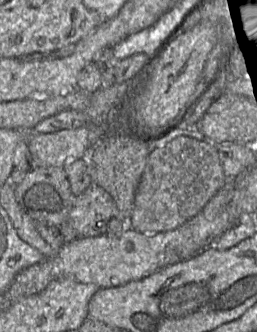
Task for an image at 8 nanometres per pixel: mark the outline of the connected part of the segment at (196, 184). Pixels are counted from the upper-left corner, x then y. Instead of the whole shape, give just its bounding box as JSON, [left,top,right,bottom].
[129,136,228,234]

